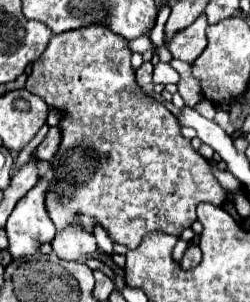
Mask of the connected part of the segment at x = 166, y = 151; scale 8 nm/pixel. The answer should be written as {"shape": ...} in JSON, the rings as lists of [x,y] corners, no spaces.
{"shape":[[[100,25],[52,35],[46,51],[32,65],[26,89],[42,97],[50,109],[62,113],[62,121],[58,125],[62,141],[50,161],[54,169],[54,183],[50,183],[46,191],[46,211],[56,229],[74,225],[94,233],[94,225],[100,225],[114,243],[136,249],[144,235],[152,231],[178,237],[184,229],[192,227],[198,203],[222,207],[234,197],[216,181],[212,163],[192,149],[190,139],[182,137],[178,119],[160,101],[146,95],[136,83],[130,57],[128,41],[124,37],[116,37],[110,29],[100,29]]]}

